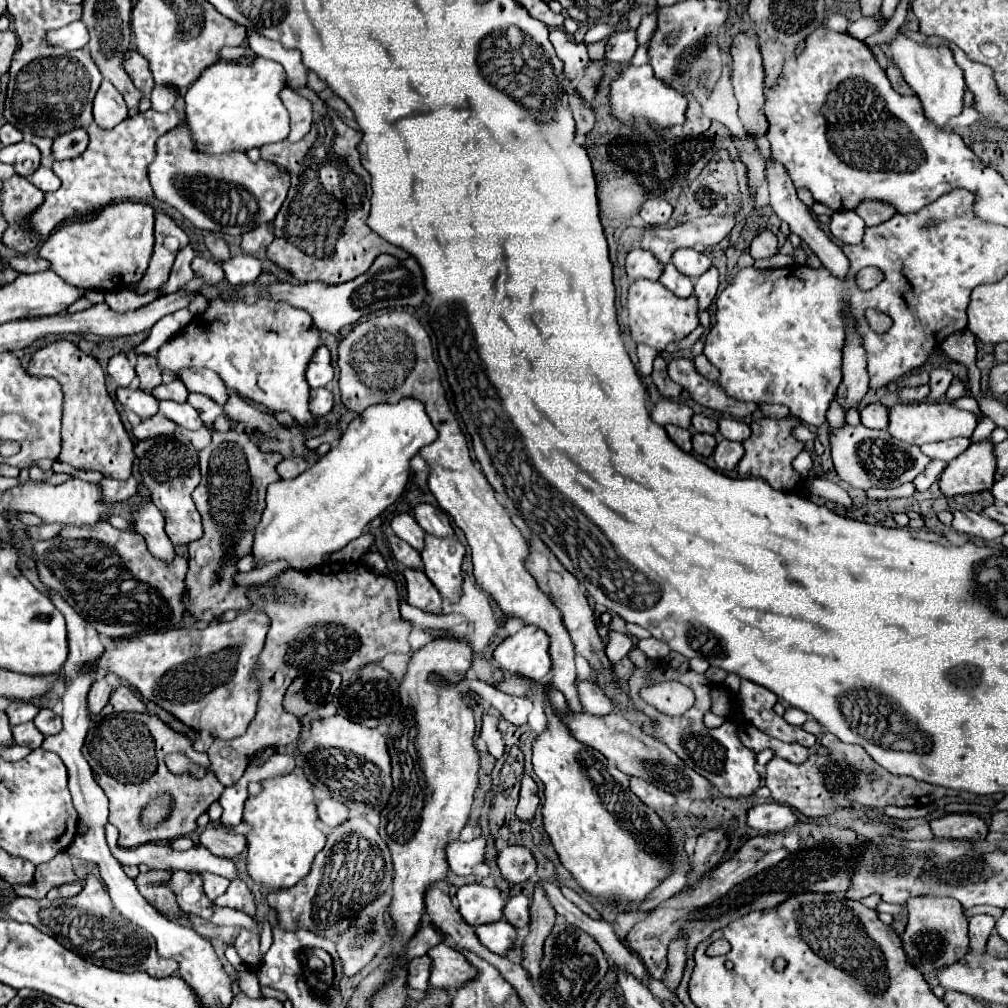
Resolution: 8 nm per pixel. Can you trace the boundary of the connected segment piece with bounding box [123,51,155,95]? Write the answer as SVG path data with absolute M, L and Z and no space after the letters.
M129 51L127 57L125 57L125 63L123 63L125 71L131 75L135 87L143 93L143 95L149 95L155 87L155 81L153 81L153 75L151 75L151 69L149 69L149 63L147 59L143 59L137 51Z

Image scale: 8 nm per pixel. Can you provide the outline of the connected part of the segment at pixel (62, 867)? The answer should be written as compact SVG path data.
M61 851L55 859L37 867L35 879L29 885L13 885L13 891L21 897L43 899L49 893L49 889L65 883L73 883L73 881L77 881L77 875L73 873L71 859L65 851Z

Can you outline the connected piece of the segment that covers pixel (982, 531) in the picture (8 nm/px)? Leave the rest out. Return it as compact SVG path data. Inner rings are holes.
M955 511L953 513L953 527L959 533L965 533L969 537L979 537L983 541L993 541L1001 535L1005 535L1005 527L997 521L979 515L975 511Z

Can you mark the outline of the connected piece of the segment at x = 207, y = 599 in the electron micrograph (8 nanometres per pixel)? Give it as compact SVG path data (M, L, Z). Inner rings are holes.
M213 433L209 447L199 451L201 481L193 491L193 501L203 519L203 537L189 543L189 571L187 571L187 591L183 603L191 615L199 621L219 619L227 609L249 609L253 607L249 591L259 585L241 587L235 583L237 561L251 553L253 533L261 519L265 507L265 489L269 483L279 481L277 465L281 463L279 453L263 453L245 433Z

